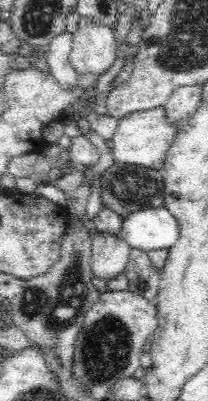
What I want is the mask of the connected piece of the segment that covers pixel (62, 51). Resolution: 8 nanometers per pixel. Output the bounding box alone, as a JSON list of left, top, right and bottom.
[45,30,79,90]

